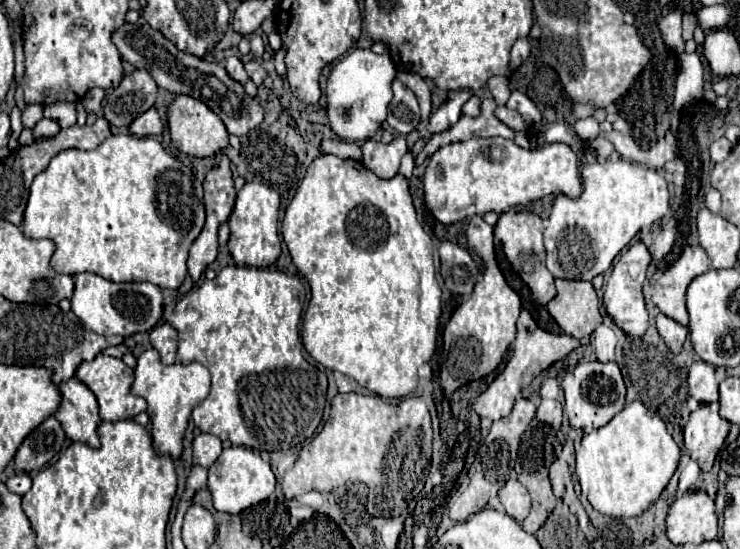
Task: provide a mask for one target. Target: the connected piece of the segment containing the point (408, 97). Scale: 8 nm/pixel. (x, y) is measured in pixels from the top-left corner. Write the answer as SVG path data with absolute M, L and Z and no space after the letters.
M399 79L393 81L393 101L389 103L389 115L387 123L401 135L409 135L417 131L421 113L419 113L419 103L415 93L403 85Z

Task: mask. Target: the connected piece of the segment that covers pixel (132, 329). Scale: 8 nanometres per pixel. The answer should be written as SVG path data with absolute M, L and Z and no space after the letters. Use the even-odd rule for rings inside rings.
M95 273L75 275L75 293L71 297L71 311L83 325L99 335L131 337L141 331L151 331L163 317L163 291L151 283L113 283ZM143 307L143 317L141 309Z

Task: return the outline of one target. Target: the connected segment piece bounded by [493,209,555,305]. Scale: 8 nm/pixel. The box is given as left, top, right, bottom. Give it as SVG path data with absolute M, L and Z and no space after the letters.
M505 211L501 213L497 225L494 226L494 239L501 239L503 251L513 265L513 269L519 273L519 277L529 285L533 297L541 303L547 305L555 297L555 283L553 275L545 267L545 247L543 247L543 221L539 215L531 211Z

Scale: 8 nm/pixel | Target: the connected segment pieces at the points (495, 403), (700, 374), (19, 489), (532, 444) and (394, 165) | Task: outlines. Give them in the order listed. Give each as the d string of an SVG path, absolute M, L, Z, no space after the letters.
M527 309L521 311L521 317L517 321L517 339L513 343L513 357L509 359L509 363L505 365L503 373L475 399L473 403L473 409L477 411L480 419L487 418L492 421L495 419L501 419L501 417L507 417L513 409L513 403L517 399L517 395L521 393L521 389L529 387L531 381L541 373L545 371L549 365L553 365L555 361L567 357L575 347L579 347L579 341L575 337L569 337L569 335L553 335L553 333L547 333L543 331L541 327L537 327L537 323L533 321L531 313Z
M697 361L689 369L689 395L699 403L715 403L719 401L719 385L715 379L715 367Z
M17 473L17 475L9 477L5 485L9 491L13 491L17 495L25 495L31 489L31 477L27 473Z
M533 419L527 427L527 431L523 433L521 437L521 445L519 445L519 457L517 457L517 463L521 467L521 473L519 473L519 481L521 485L529 491L531 495L531 501L533 501L533 507L531 507L531 513L527 515L527 519L523 521L523 529L529 531L529 533L535 533L549 517L549 513L553 511L555 507L555 495L551 491L551 483L549 483L549 477L547 477L547 471L549 471L549 465L553 463L553 441L555 441L555 433L553 429L547 425L547 423L541 423L537 419Z
M405 137L393 139L393 143L377 143L373 139L363 143L363 165L381 179L391 179L399 171L401 157L407 153Z

